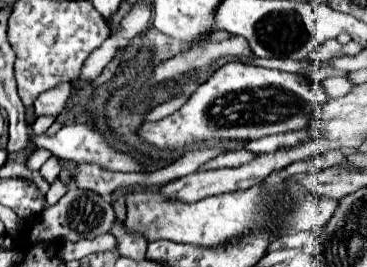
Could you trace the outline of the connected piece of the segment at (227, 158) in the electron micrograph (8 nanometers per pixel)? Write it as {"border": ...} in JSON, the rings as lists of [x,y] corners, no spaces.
{"border":[[[241,149],[241,151],[233,151],[233,153],[223,153],[211,161],[207,161],[203,165],[203,169],[219,169],[219,167],[239,167],[243,163],[249,163],[253,161],[257,153],[253,151],[247,151],[247,149]]]}

